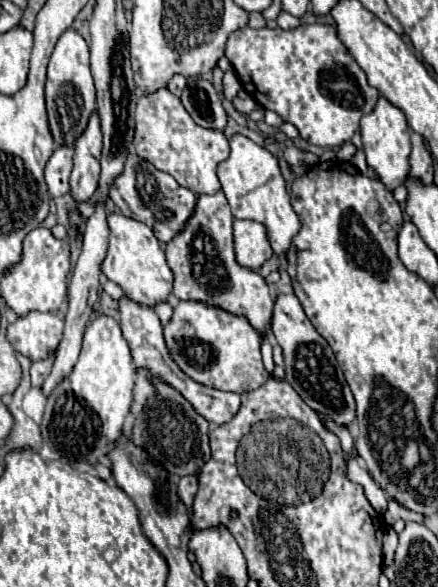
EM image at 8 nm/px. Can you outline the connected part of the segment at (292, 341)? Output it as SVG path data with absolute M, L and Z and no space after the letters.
M278 294L272 316L272 332L284 350L286 382L314 412L322 412L328 420L336 422L338 426L350 426L356 418L354 396L344 380L334 352L330 350L326 340L314 330L294 294Z

